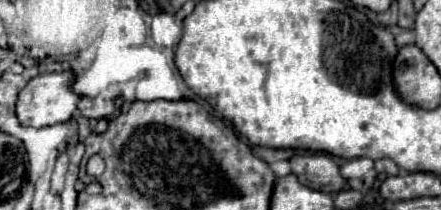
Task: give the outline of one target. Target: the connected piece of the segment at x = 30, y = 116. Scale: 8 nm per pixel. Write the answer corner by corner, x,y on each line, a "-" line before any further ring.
50,72
34,76
18,94
16,116
22,126
30,128
44,128
60,122
68,122
70,116
76,112
78,96
72,90
72,74
70,72

